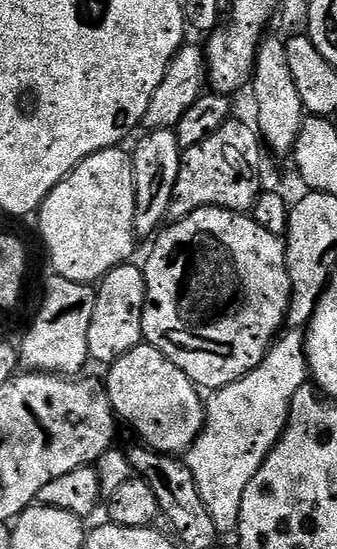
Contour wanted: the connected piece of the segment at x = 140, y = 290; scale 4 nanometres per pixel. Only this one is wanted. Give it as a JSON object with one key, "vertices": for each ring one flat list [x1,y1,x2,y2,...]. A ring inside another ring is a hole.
{"vertices":[[125,264,114,268,98,283,94,320,90,320,88,333,88,357,93,363,117,362,144,342,144,306,148,302,148,289,143,269,139,265,132,265]]}

